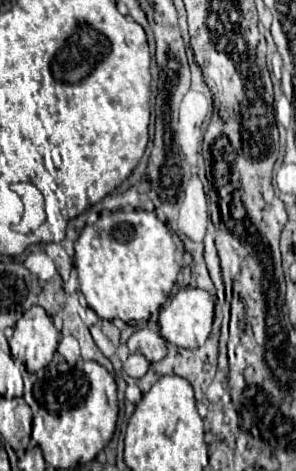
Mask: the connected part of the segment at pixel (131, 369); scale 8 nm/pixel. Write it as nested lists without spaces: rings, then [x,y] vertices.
[[[135,353],[135,355],[129,355],[129,359],[123,363],[123,371],[133,377],[133,379],[139,379],[147,373],[149,369],[149,361],[145,359],[145,355],[141,353]]]

